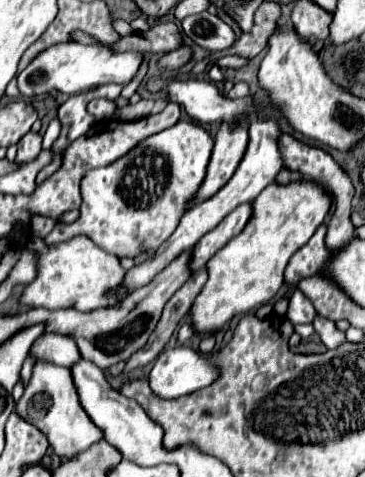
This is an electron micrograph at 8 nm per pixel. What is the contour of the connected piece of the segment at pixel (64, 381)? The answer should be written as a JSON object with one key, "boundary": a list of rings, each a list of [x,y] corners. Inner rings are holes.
{"boundary":[[[36,363],[32,379],[28,381],[24,395],[16,403],[16,413],[22,415],[28,423],[36,425],[44,435],[48,435],[54,453],[60,457],[74,457],[80,451],[86,451],[92,443],[102,439],[102,431],[92,423],[78,401],[70,369],[56,363]]]}

